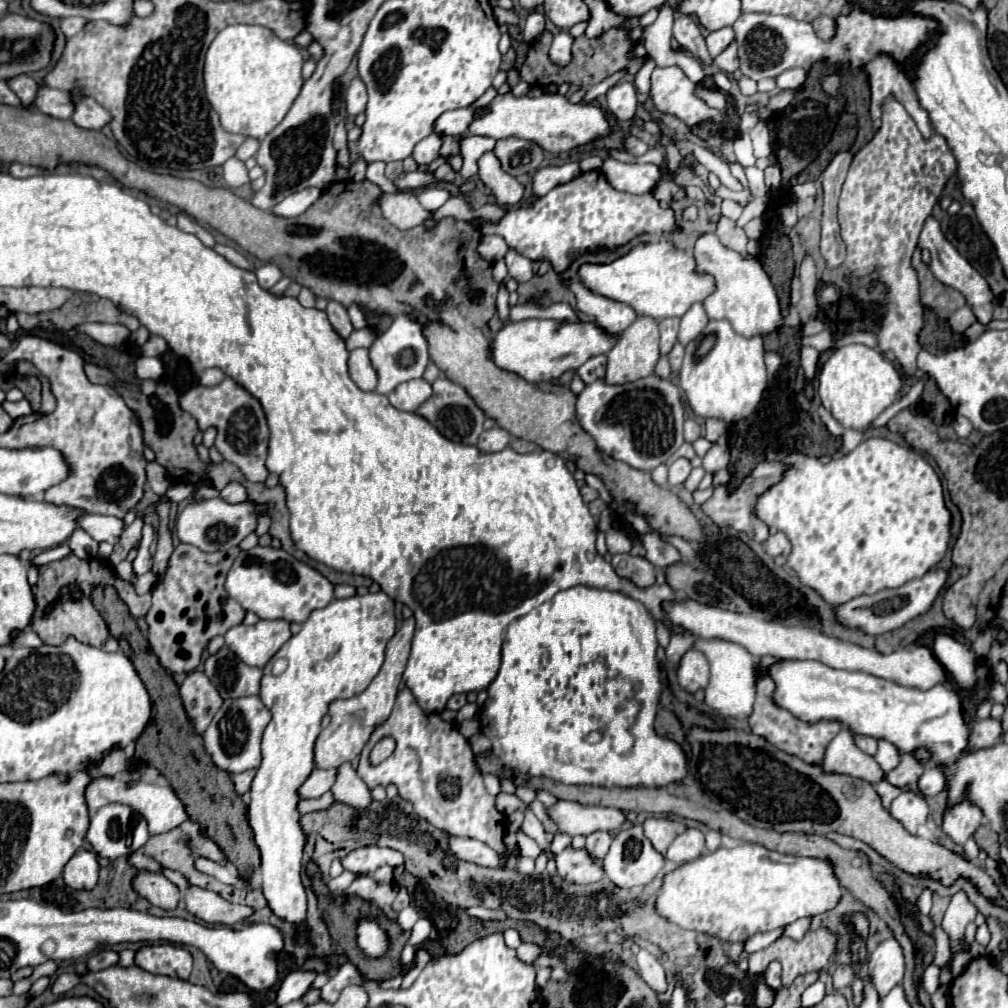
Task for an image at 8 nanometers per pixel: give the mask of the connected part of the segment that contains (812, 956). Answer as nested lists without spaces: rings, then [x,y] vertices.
[[[828,928],[810,930],[800,942],[782,936],[782,938],[778,938],[774,944],[770,944],[768,948],[764,948],[764,950],[754,952],[754,954],[748,956],[748,962],[750,962],[748,972],[750,972],[750,974],[762,974],[772,960],[778,960],[778,962],[782,964],[782,984],[788,986],[788,984],[792,984],[792,980],[794,980],[796,976],[800,976],[800,974],[826,968],[828,962],[830,962],[830,958],[834,956],[836,944],[838,944],[838,936],[832,934]]]

